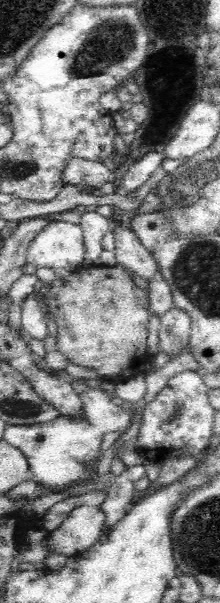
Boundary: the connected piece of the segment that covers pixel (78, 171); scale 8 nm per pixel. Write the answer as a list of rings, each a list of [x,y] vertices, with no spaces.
[[[82,157],[66,159],[60,175],[62,183],[66,185],[86,184],[99,189],[104,183],[112,183],[117,186],[119,180],[110,163],[92,162]]]

